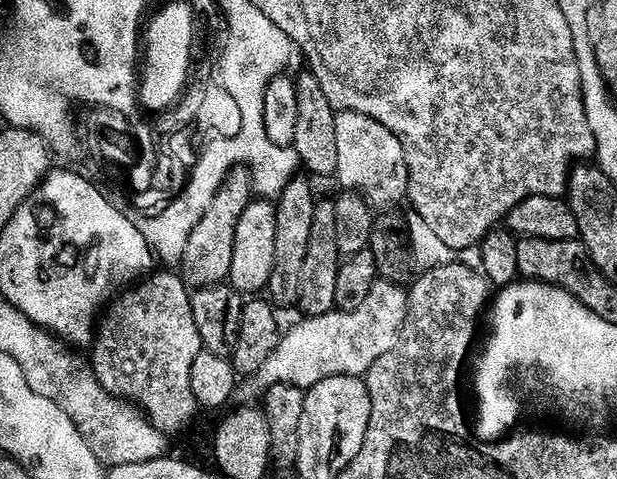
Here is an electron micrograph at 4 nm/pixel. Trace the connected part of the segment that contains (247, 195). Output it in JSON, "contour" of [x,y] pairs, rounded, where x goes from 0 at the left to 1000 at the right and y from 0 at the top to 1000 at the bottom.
{"contour":[[[382,349],[370,363],[342,422],[340,434],[329,447],[327,459],[308,489],[295,549],[295,578],[313,608],[331,605],[370,589],[373,551],[379,545],[379,491],[386,461],[392,455],[412,413],[408,367],[400,349]]]}

